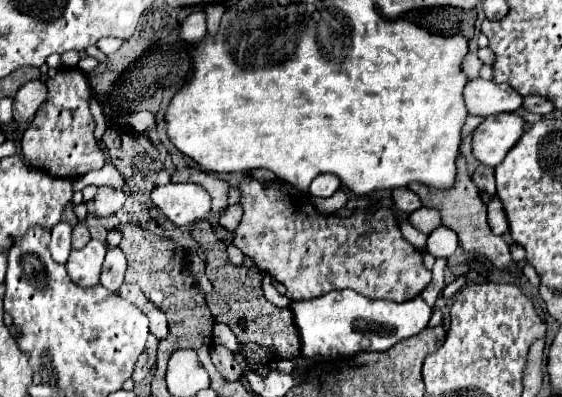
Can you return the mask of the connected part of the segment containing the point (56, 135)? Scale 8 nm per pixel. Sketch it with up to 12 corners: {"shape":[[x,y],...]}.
{"shape":[[62,68],[20,144],[32,168],[76,180],[106,164],[88,78]]}

